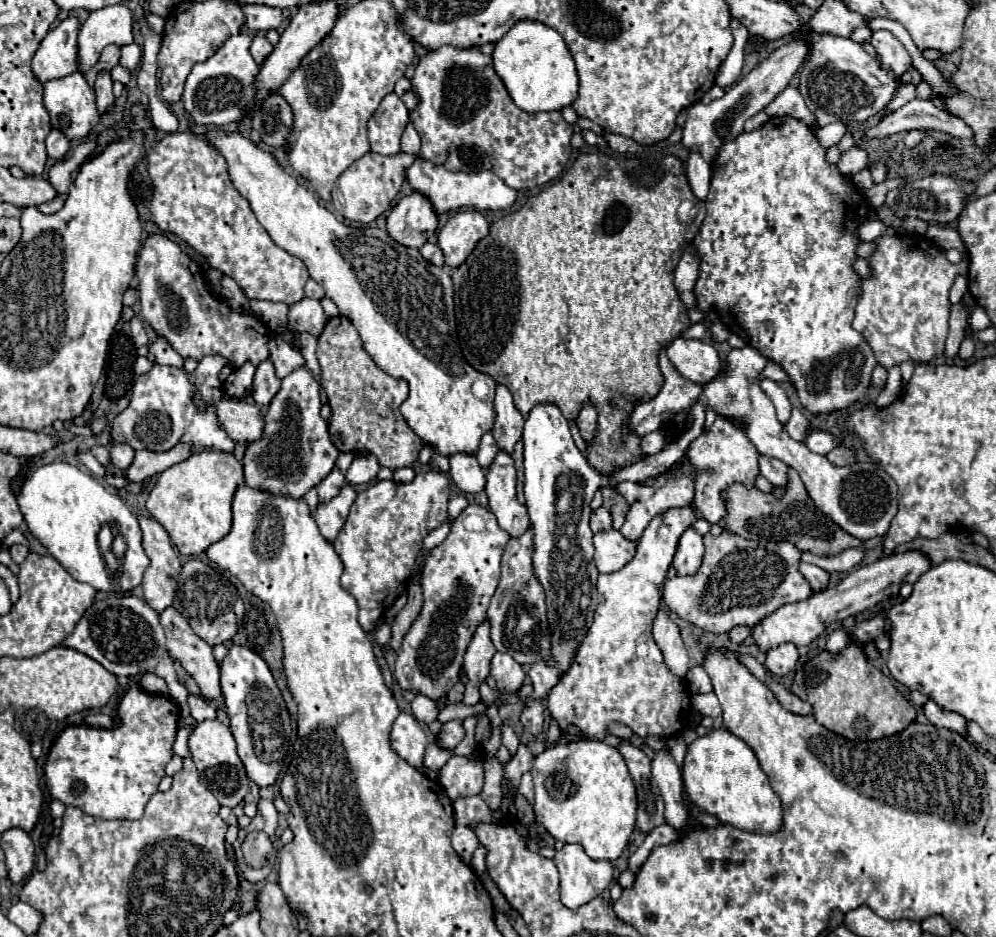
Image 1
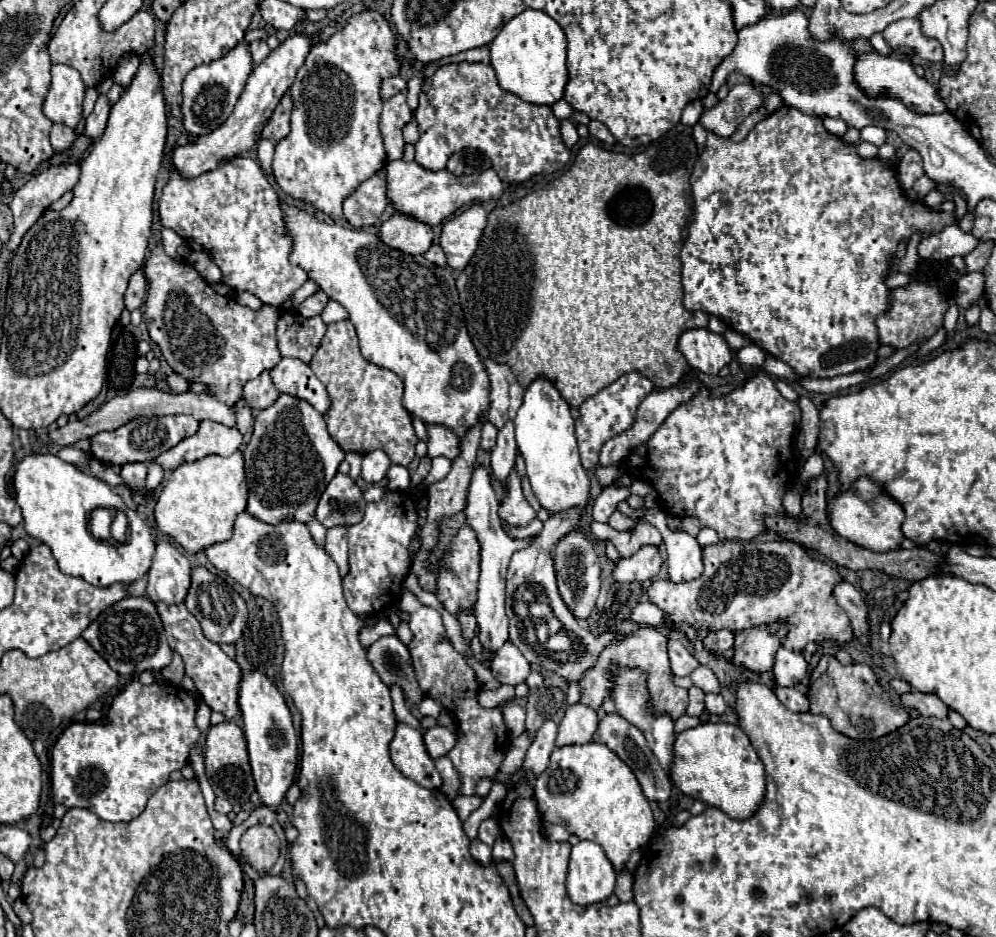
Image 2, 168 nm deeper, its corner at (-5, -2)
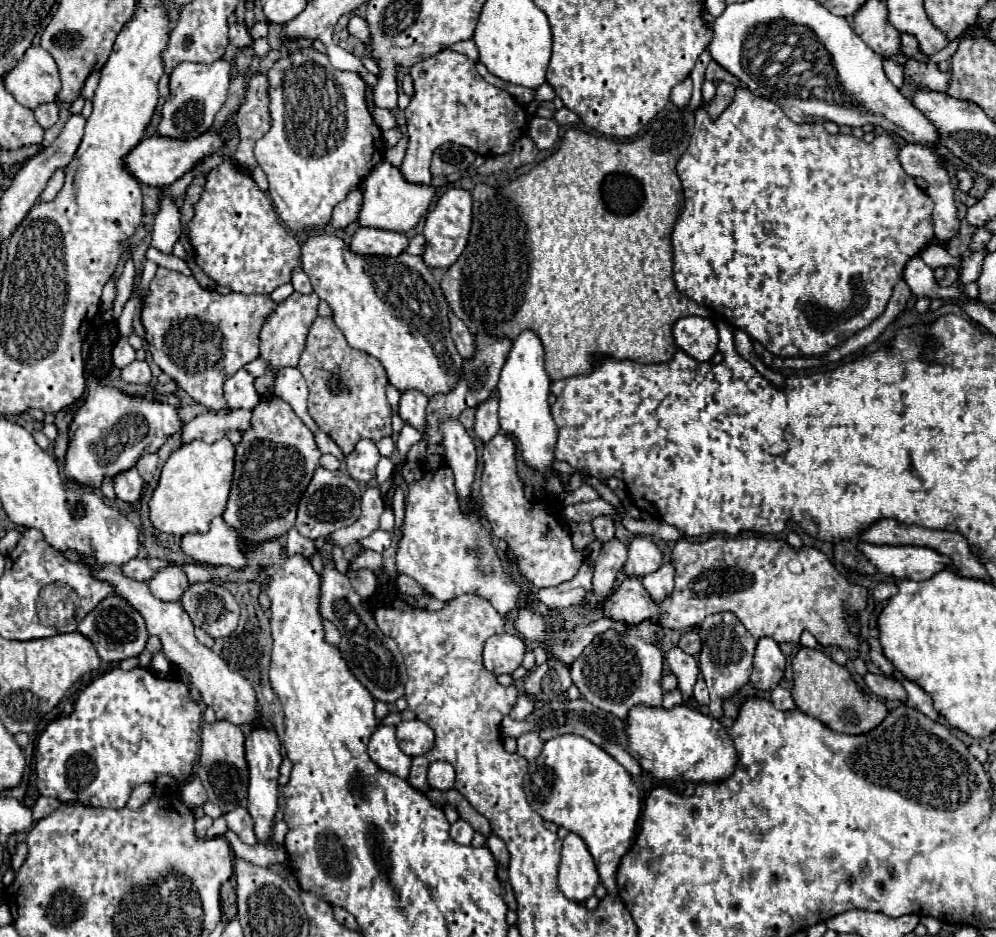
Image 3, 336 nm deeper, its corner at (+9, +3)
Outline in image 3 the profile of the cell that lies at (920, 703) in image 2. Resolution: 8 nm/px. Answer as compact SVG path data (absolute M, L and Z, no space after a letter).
M866 672L864 674L864 682L866 686L880 698L884 700L906 700L906 690L904 686L894 680L894 678L888 678L888 676L882 676L882 674L872 674L872 672Z

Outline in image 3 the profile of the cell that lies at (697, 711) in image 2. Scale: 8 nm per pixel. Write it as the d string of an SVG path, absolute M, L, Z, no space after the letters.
M672 648L666 654L666 662L668 662L670 670L674 672L674 676L678 678L678 690L682 692L684 702L688 702L692 698L692 688L698 680L698 672L700 672L694 656L682 652L680 648Z

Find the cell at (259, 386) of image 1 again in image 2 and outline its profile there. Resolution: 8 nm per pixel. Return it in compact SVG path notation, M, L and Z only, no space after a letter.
M268 371L260 373L256 379L250 379L244 385L244 401L254 409L266 409L278 399L278 389L272 383L272 377Z

